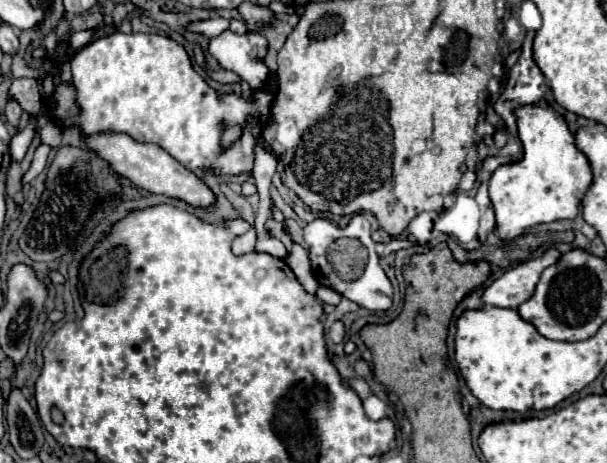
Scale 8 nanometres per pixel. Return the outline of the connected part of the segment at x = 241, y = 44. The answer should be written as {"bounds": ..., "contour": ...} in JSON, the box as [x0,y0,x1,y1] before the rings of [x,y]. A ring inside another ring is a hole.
{"bounds":[208,29,270,89],"contour":[[[230,29],[224,31],[222,35],[214,37],[214,39],[210,41],[210,47],[208,47],[208,53],[218,59],[220,67],[238,73],[240,79],[248,81],[252,89],[264,85],[264,81],[266,81],[266,77],[268,77],[268,73],[270,73],[270,69],[264,65],[264,55],[266,55],[266,51],[268,51],[268,41],[266,41],[266,37],[264,37],[262,33],[258,33],[258,31],[246,31],[244,35],[236,35],[236,33],[232,33]]]}

